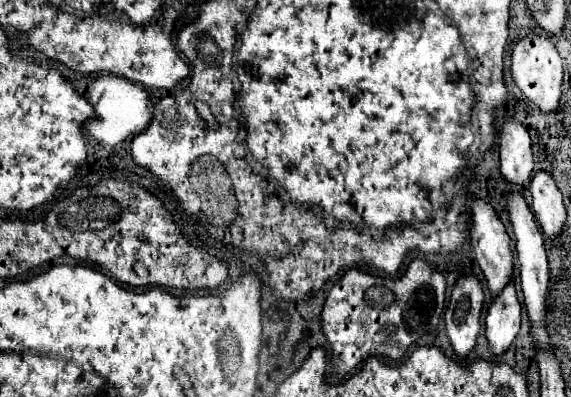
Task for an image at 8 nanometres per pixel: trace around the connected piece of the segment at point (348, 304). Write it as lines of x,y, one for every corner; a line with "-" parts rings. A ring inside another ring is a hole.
414,259
410,261
410,265
406,267
404,275
396,277
396,279
388,279
388,277
378,277
378,275
370,275
362,269
350,269
346,271
338,283
332,287
332,291
326,297
324,303
324,311
322,311
322,331
326,335
326,339
332,345
332,373
334,377
342,379
350,373
350,369
356,369
358,365
362,365
368,357
390,357
394,361
402,359
408,351
408,347
412,343
416,343
418,335
426,335
428,331
436,329
438,319
444,311
444,299
446,299
446,279
432,269
424,259
-
382,283
384,287
388,287
394,293
394,301
392,305
386,305
384,309
376,309
368,299
366,299
366,291
372,285

